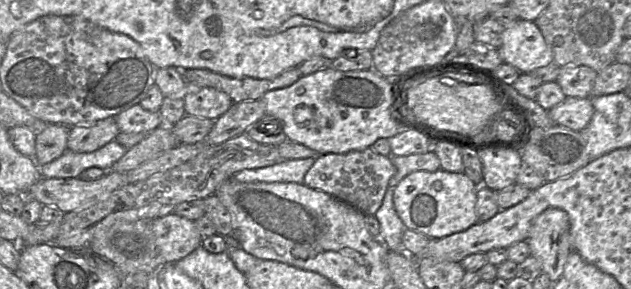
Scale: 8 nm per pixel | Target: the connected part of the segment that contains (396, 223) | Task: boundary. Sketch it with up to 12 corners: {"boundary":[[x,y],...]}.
{"boundary":[[388,187],[375,214],[379,240],[389,251],[404,252],[405,225],[394,208]]}

